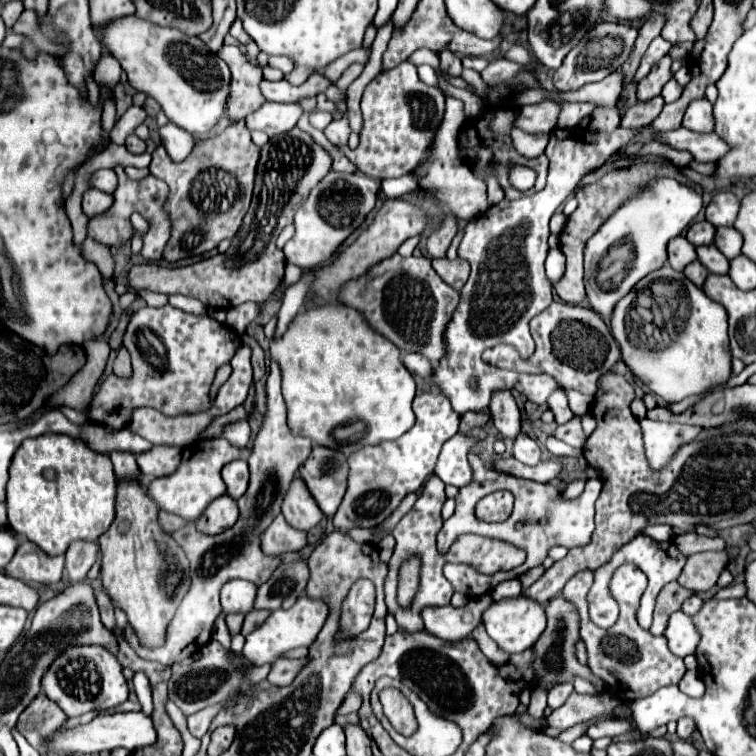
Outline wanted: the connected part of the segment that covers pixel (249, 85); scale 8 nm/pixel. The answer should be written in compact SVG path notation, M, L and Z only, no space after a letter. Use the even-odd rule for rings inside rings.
M222 45L218 51L218 57L226 61L226 65L232 71L232 83L230 83L230 99L228 99L228 117L232 123L246 119L250 113L254 113L262 103L262 95L258 91L258 83L262 81L260 67L254 67L246 61L240 47Z

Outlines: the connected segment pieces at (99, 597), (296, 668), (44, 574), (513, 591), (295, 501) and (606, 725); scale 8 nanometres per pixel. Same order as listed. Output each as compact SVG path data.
M98 591L98 593L96 593L96 603L98 603L100 615L102 615L102 623L104 623L104 627L112 629L112 627L116 625L116 621L114 621L114 607L112 607L110 597L108 597L104 591Z
M278 659L278 663L274 663L268 675L268 681L278 687L286 687L296 679L296 675L302 671L304 665L306 659Z
M22 541L12 561L4 567L6 575L20 579L24 583L42 583L54 585L62 579L64 571L64 557L46 557L40 547L34 543Z
M510 579L510 581L502 581L494 591L492 591L492 599L494 601L500 601L500 599L506 599L506 597L516 597L520 595L522 591L522 585L518 579Z
M296 477L294 485L290 485L286 503L282 503L282 515L286 517L288 525L300 531L310 531L324 517L324 513L316 505L310 491L306 491L306 483L302 483L300 477Z
M608 719L608 721L598 721L594 725L590 725L586 729L586 735L592 739L600 739L600 737L616 737L622 735L626 731L630 731L632 727L628 723L622 723L618 719Z

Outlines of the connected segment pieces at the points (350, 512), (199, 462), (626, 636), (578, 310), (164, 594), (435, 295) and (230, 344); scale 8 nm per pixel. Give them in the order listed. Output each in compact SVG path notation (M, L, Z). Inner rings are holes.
M436 391L416 395L414 413L416 423L406 435L390 443L380 443L378 447L364 447L364 451L348 457L348 489L338 507L340 519L346 515L356 527L376 527L392 515L408 493L418 491L424 481L434 475L440 449L444 441L458 431L460 415L450 407L450 401Z
M198 439L182 449L182 461L174 475L150 481L148 491L164 511L180 515L186 521L194 521L204 513L210 501L226 493L226 483L220 477L220 469L240 457L240 451L236 447L230 447L230 443L226 443L224 439Z
M626 565L626 579L628 579L628 601L626 601L626 613L622 613L622 619L610 629L600 629L592 623L588 615L588 601L586 595L594 583L594 571L586 569L574 575L566 587L562 589L562 595L576 603L582 619L582 641L588 649L588 667L594 675L602 677L606 683L606 689L620 699L640 699L656 693L660 687L666 685L678 685L682 679L686 667L680 657L676 657L668 649L668 641L664 637L656 637L650 631L644 631L636 621L636 611L640 605L640 597L646 589L646 575L636 565ZM626 685L626 687L622 687Z
M552 303L546 311L530 321L530 329L536 341L536 351L528 361L514 363L512 369L548 373L560 383L562 389L576 389L584 395L594 395L598 377L610 371L620 359L620 347L616 339L602 317L592 309L568 303Z
M126 481L118 485L116 519L98 539L102 551L102 583L108 595L126 611L128 623L138 631L142 643L158 647L174 617L178 603L188 587L188 563L184 551L170 539L156 521L158 507L148 499L140 483Z
M392 255L380 261L360 281L350 281L340 291L340 301L358 309L372 329L392 341L402 351L418 351L430 361L442 357L442 331L450 321L454 307L458 307L460 293L438 277L428 257ZM360 283L360 297L358 297Z
M172 305L142 307L132 315L128 329L124 333L124 347L128 349L128 353L132 357L132 377L124 379L124 377L116 377L114 373L106 375L104 381L100 383L98 391L94 393L92 401L86 407L86 417L90 417L92 421L100 421L102 415L120 413L122 409L126 413L132 413L138 407L152 407L166 417L208 411L212 405L210 385L214 381L214 373L220 365L224 365L232 359L232 355L236 353L240 343L242 341L234 329L218 323L216 319L212 319L208 315L184 313Z

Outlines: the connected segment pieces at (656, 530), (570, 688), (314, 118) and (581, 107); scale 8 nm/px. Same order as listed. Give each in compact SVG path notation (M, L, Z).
M650 525L650 527L642 529L640 533L650 535L654 541L670 541L670 539L674 539L674 531L672 531L670 525Z
M560 683L548 691L548 707L550 709L558 709L566 703L566 699L574 693L574 686L572 683Z
M318 111L310 113L310 125L316 127L316 129L320 129L320 131L322 131L330 121L332 121L332 115L330 115L330 113L318 113Z
M560 103L558 113L558 129L572 129L578 125L578 121L584 115L590 115L594 111L592 103Z

